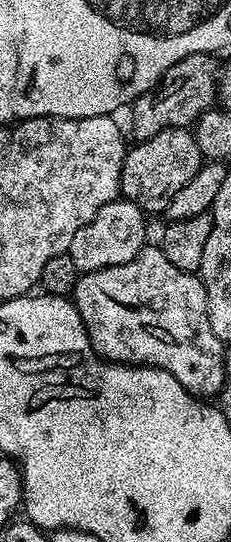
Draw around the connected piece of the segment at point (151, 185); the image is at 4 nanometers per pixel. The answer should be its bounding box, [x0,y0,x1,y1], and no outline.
[119,128,205,212]

